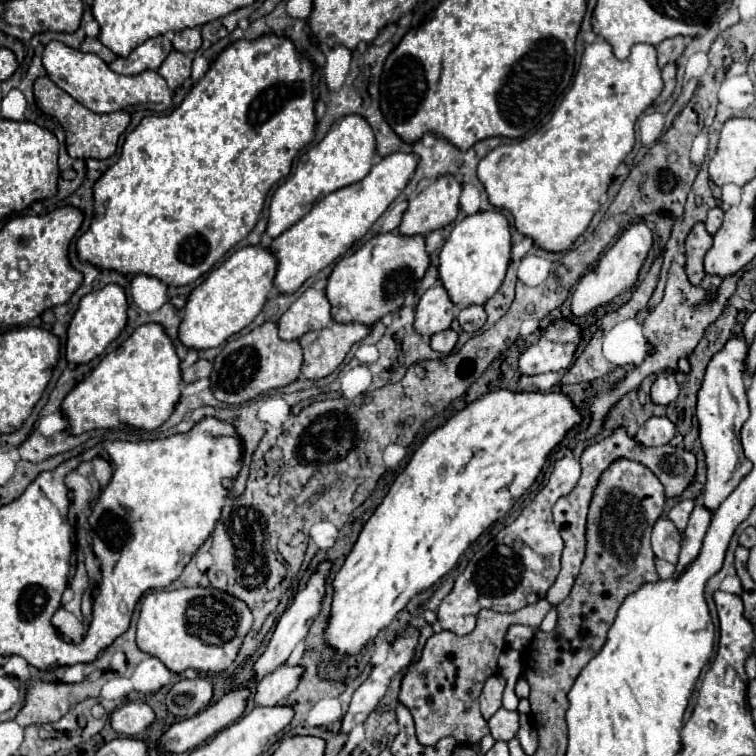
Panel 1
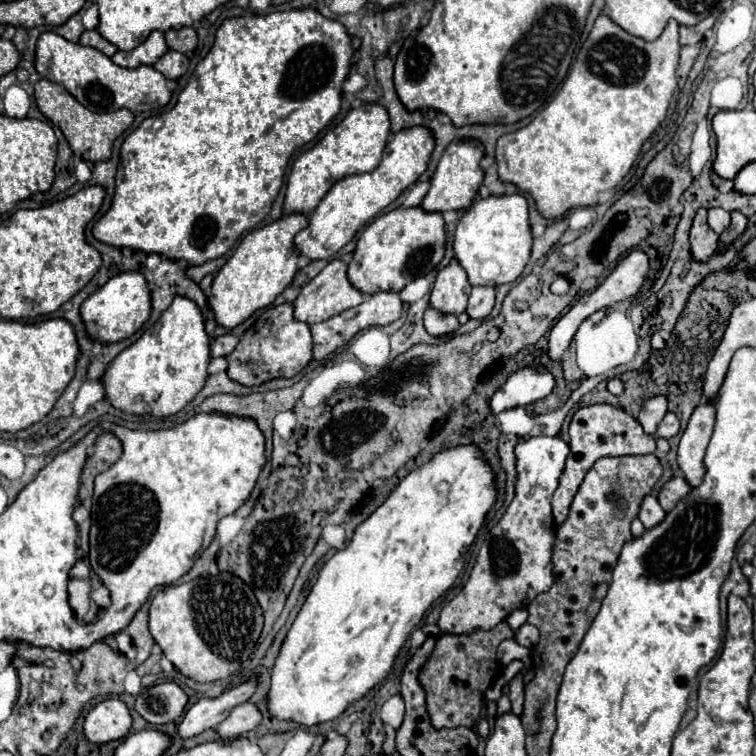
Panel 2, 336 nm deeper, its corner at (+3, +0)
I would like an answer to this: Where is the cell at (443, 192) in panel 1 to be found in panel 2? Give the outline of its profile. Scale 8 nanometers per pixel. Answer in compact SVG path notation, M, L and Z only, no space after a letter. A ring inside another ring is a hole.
M461 140L461 142L451 142L439 164L437 164L437 170L435 170L435 176L431 180L431 188L425 196L425 200L421 202L421 208L425 212L449 212L449 210L463 210L463 208L469 208L481 182L483 182L483 172L479 170L479 162L483 158L483 146L481 144L475 144L475 142L467 142L467 140Z

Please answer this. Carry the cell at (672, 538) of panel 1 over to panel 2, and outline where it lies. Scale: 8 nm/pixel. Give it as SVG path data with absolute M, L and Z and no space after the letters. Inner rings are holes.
M645 496L643 504L641 504L641 512L639 512L639 520L643 522L643 526L649 530L649 528L655 528L657 524L661 524L665 520L665 512L663 508L659 506L657 498L655 496Z

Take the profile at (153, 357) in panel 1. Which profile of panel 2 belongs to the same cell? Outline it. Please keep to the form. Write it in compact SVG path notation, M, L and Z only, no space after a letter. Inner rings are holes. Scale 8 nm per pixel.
M177 296L167 312L109 364L101 378L105 398L113 408L127 414L151 414L157 418L177 414L203 388L209 360L209 338L201 312L195 308L195 302Z

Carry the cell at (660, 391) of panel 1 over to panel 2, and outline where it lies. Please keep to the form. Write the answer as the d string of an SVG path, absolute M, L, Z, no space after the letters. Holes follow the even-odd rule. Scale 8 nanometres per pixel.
M653 396L649 398L643 408L641 408L641 414L639 414L639 422L643 426L643 430L647 434L653 434L657 424L663 420L663 416L667 414L667 398L665 396Z

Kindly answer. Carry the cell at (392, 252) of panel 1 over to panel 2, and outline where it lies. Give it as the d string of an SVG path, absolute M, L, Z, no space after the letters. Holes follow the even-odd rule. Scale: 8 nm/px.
M397 208L387 214L375 218L359 236L353 260L349 262L349 282L363 294L377 294L377 292L399 292L411 280L419 276L427 276L441 260L445 252L445 222L439 212L423 212L421 208Z

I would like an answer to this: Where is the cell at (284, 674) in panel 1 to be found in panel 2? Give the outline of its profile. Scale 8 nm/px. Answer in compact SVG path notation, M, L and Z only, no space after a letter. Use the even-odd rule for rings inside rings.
M243 702L233 708L229 718L225 718L217 726L217 734L221 738L235 738L255 730L261 722L261 710L253 702Z

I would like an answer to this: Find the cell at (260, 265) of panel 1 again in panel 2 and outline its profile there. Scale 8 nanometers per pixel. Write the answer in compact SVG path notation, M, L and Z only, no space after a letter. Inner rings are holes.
M287 214L263 228L249 230L241 238L233 256L217 272L211 284L209 306L219 326L223 328L239 326L253 312L271 306L273 300L291 284L297 272L297 258L299 258L293 246L293 238L305 226L307 226L307 218L303 214Z

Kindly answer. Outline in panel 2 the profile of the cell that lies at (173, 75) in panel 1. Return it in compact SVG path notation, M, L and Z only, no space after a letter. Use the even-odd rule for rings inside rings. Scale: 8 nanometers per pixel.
M167 50L157 62L155 62L155 68L169 80L177 80L181 78L187 68L189 68L189 58L181 52L175 52L175 50Z

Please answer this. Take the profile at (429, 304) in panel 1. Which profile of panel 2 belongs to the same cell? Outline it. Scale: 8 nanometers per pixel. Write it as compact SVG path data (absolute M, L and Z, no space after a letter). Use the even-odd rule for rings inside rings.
M451 260L449 266L445 266L433 284L431 290L431 308L443 312L443 314L461 314L467 308L467 298L471 292L471 284L467 282L467 274L459 266L457 260Z

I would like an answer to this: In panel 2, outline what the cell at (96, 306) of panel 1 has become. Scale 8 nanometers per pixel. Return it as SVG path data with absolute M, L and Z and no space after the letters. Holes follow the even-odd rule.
M123 272L119 276L113 276L103 288L99 288L81 304L79 312L85 324L85 332L91 340L97 340L101 344L111 344L111 342L129 338L147 322L151 312L151 296L143 274Z

